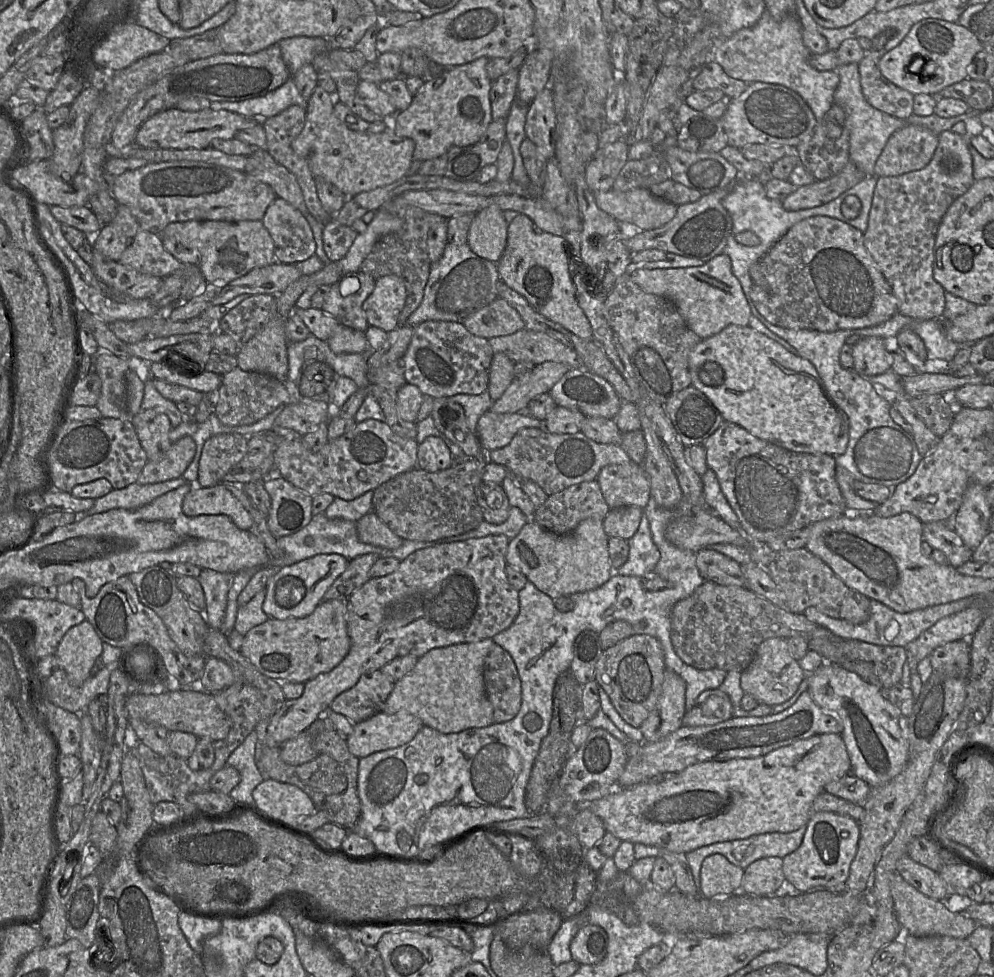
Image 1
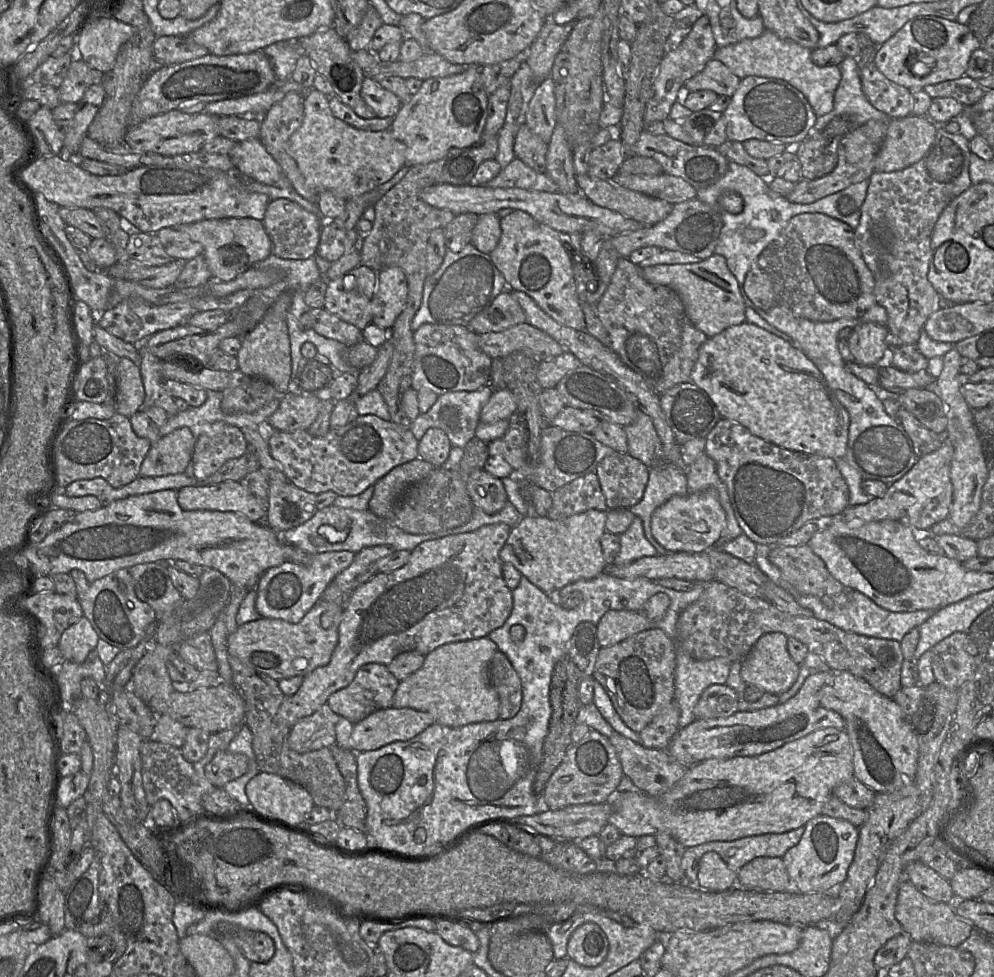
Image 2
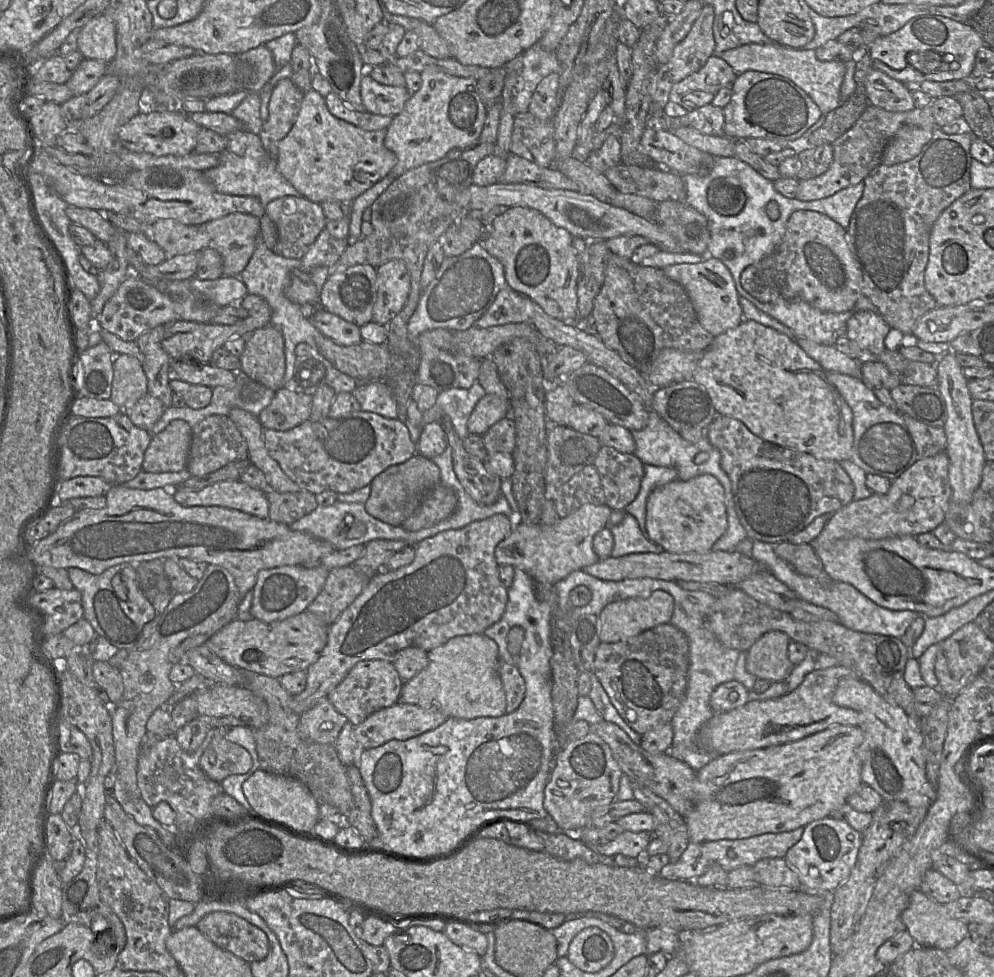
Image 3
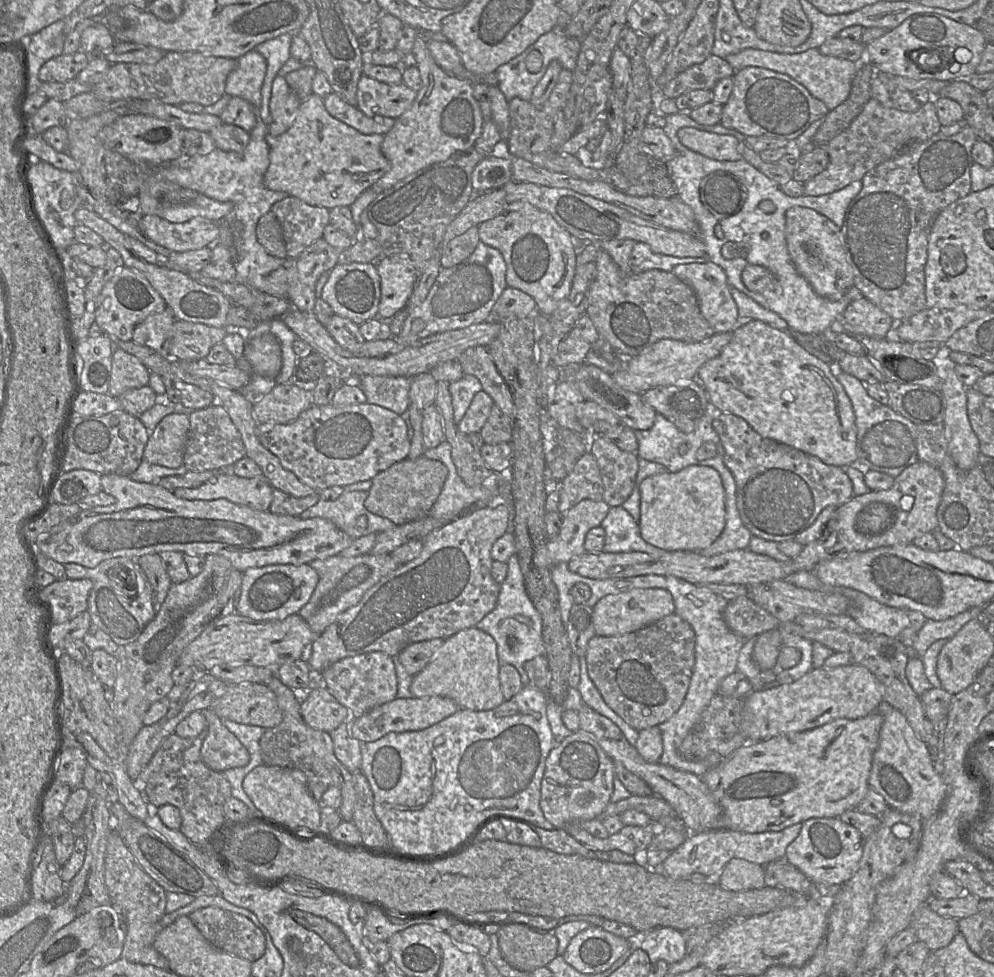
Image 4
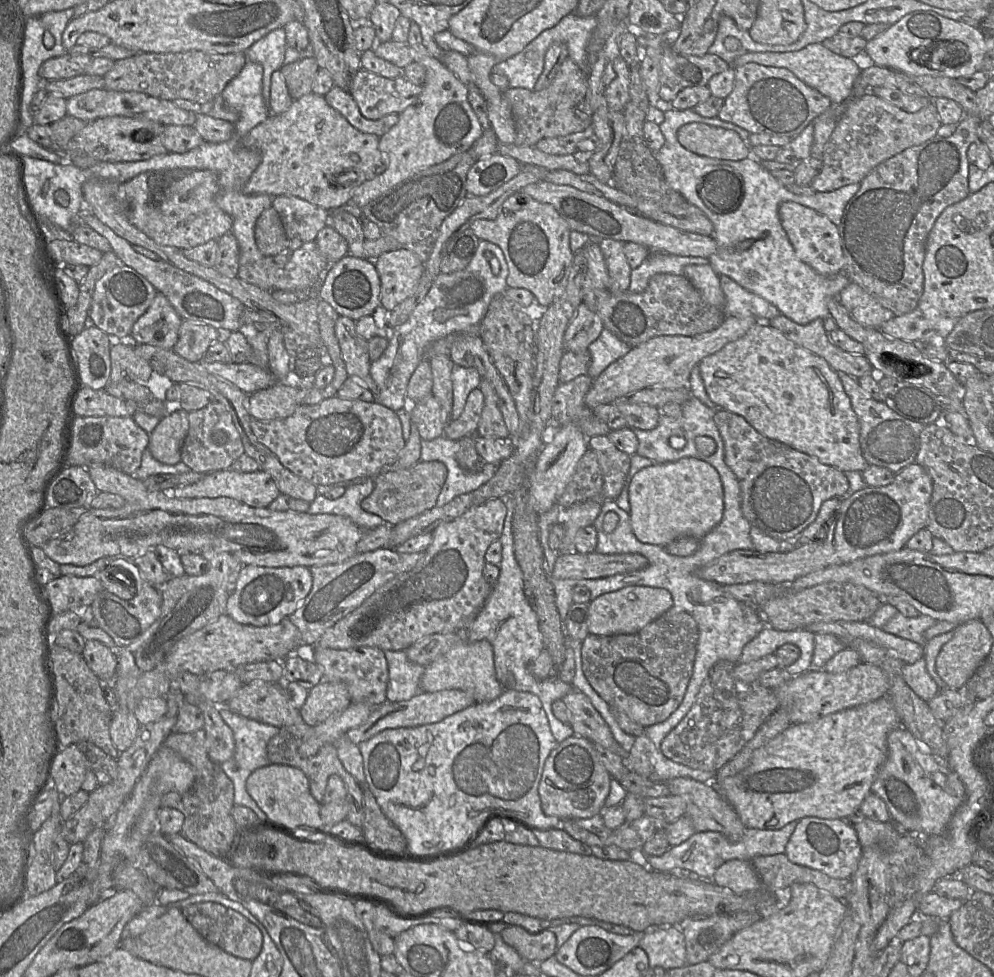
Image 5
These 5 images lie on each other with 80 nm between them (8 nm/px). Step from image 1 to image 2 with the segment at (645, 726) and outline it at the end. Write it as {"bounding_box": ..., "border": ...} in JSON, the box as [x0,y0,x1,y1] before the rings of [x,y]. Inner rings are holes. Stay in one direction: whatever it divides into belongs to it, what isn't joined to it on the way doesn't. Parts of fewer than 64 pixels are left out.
{"bounding_box":[639,699,680,749],"border":[[[676,699],[664,707],[639,734],[646,748],[665,749],[679,729],[680,710]]]}

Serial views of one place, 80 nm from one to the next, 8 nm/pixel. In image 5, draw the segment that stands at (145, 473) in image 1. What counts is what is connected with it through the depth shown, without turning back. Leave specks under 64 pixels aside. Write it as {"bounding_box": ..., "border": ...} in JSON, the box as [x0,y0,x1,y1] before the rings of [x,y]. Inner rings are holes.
{"bounding_box":[148,405,189,465],"border":[[[170,405],[170,413],[150,434],[148,449],[157,461],[167,465],[181,461],[181,448],[189,428],[188,413],[179,406]]]}

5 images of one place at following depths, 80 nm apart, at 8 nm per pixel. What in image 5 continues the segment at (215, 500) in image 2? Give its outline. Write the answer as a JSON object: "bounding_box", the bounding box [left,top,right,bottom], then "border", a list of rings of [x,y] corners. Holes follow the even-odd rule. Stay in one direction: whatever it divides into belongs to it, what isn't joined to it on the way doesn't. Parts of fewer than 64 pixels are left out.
{"bounding_box":[169,469,281,508],"border":[[[226,469],[206,473],[203,478],[196,483],[175,488],[172,491],[172,495],[169,496],[177,499],[228,497],[250,507],[268,508],[271,502],[280,494],[281,492],[271,475],[263,470],[243,473]]]}

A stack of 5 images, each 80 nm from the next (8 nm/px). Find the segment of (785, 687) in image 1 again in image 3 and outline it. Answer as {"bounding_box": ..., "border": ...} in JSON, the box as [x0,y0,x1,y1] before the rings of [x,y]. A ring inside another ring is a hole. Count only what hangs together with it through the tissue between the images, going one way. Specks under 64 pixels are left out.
{"bounding_box":[746,631,794,683],"border":[[[781,631],[765,633],[747,652],[746,670],[771,683],[785,681],[794,668],[787,653],[790,641]]]}

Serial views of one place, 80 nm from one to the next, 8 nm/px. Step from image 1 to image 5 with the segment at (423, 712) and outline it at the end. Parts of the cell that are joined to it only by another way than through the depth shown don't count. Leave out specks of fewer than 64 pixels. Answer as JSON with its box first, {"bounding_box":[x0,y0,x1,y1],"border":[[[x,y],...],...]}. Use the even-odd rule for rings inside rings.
{"bounding_box":[420,638,504,703],"border":[[[465,638],[425,667],[420,687],[423,692],[463,690],[472,695],[475,703],[492,701],[504,691],[496,678],[491,644],[486,640],[469,642]]]}

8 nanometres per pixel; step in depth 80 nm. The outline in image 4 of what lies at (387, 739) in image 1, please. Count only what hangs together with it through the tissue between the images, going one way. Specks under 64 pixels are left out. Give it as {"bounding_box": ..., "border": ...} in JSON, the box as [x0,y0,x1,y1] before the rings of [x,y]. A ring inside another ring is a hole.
{"bounding_box":[349,696,459,742],"border":[[[444,696],[395,698],[349,720],[349,734],[360,742],[374,742],[390,732],[419,731],[428,728],[459,710],[457,703]]]}

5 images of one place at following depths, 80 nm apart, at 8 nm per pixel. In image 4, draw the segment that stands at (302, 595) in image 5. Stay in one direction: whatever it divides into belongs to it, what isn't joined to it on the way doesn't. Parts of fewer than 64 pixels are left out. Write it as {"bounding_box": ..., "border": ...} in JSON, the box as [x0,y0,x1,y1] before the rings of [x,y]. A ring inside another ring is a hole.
{"bounding_box":[234,564,319,621],"border":[[[273,564],[248,568],[242,573],[240,596],[234,612],[255,621],[284,620],[287,616],[298,614],[309,601],[319,581],[319,575],[309,564]]]}

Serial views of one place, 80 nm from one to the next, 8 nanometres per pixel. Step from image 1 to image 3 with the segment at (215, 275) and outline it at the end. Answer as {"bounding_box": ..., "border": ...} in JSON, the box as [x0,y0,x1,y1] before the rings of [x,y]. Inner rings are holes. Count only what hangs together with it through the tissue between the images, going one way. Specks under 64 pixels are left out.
{"bounding_box":[198,213,260,276],"border":[[[232,213],[198,226],[210,235],[210,248],[221,255],[223,276],[239,275],[255,250],[260,218],[245,213]]]}

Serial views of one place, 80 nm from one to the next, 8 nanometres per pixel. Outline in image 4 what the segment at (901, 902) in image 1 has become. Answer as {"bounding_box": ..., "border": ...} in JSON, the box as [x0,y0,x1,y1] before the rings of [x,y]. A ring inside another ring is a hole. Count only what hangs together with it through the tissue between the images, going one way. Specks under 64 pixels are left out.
{"bounding_box":[910,903,960,951],"border":[[[927,903],[920,905],[914,912],[910,927],[917,940],[923,942],[930,951],[946,947],[960,932],[957,919],[937,914]]]}

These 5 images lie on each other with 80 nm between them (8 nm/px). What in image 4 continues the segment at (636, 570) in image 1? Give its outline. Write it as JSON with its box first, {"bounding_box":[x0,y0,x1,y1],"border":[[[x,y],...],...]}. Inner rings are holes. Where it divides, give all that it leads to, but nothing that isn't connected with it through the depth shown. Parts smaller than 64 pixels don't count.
{"bounding_box":[601,506,664,558],"border":[[[622,506],[610,509],[601,527],[605,530],[605,542],[602,552],[645,552],[655,558],[663,556],[664,549],[653,546],[643,540],[638,523]]]}

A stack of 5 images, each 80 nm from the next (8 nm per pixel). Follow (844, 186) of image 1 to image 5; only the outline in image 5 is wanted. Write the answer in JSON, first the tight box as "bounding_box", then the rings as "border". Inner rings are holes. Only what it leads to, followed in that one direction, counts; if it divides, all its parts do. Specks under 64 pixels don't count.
{"bounding_box":[810,92,942,192],"border":[[[867,92],[848,102],[843,115],[825,145],[822,169],[810,186],[815,192],[831,192],[860,183],[877,165],[937,135],[942,125],[934,100],[916,113],[908,113]]]}

